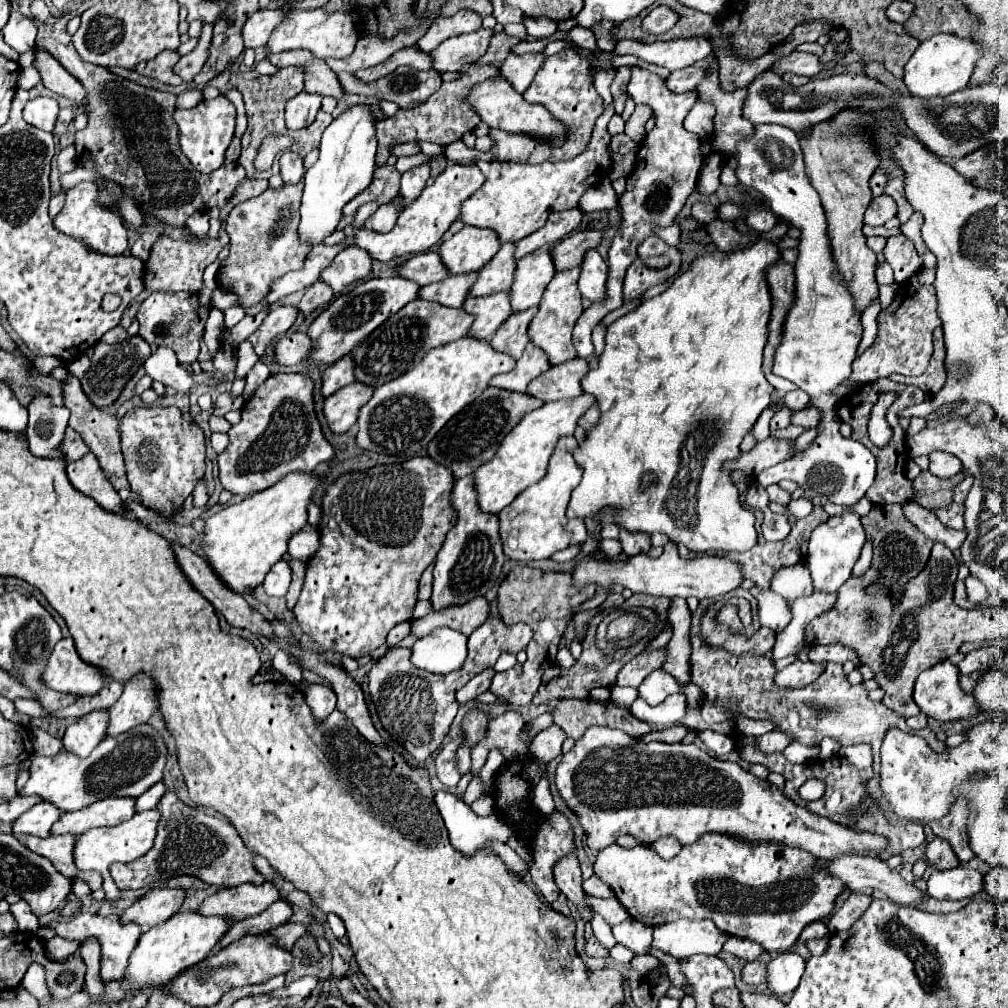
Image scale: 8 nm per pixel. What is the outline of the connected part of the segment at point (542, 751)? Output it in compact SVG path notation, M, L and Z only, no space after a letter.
M553 725L553 727L541 731L541 733L533 739L533 743L529 745L529 749L531 749L531 753L533 753L537 759L541 759L543 763L549 763L549 761L553 761L555 757L561 755L561 745L563 745L563 741L565 741L565 733L561 731L561 727Z

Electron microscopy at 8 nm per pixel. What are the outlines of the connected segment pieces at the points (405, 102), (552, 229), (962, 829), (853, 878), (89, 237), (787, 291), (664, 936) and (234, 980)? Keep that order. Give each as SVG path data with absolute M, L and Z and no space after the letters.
M397 67L397 71L371 83L363 83L351 73L339 73L339 81L347 93L359 93L367 97L393 101L399 105L399 109L417 107L441 85L439 73L415 71L411 67Z
M569 209L569 211L559 211L559 213L549 215L545 227L541 227L539 231L517 241L517 259L521 259L523 255L527 255L539 247L555 245L581 223L581 217L583 217L583 213L579 209Z
M957 799L957 803L953 803L953 807L947 811L947 815L945 815L943 819L925 823L925 825L929 825L929 827L933 829L933 833L935 833L937 837L947 839L947 841L951 843L951 847L953 847L953 851L955 851L955 855L957 855L957 859L959 859L961 863L967 863L969 859L973 859L973 857L975 857L975 855L973 855L973 851L971 851L971 847L969 847L967 819L969 819L969 805L967 805L967 799Z
M843 855L827 863L827 869L833 877L839 877L849 891L859 891L865 887L883 891L891 901L899 905L915 907L923 899L925 893L917 891L913 885L905 883L903 877L887 867L887 863L873 859L873 857L859 857L859 855Z
M83 181L67 191L67 201L63 211L55 217L53 225L63 235L69 235L81 243L85 243L91 251L99 251L101 255L121 255L129 243L127 243L127 229L123 227L123 221L117 211L105 209L97 205L97 187L91 181Z
M779 259L767 269L767 283L773 299L773 309L769 317L769 335L767 335L767 345L765 345L765 359L763 359L763 369L773 367L773 355L779 345L785 313L789 311L793 303L793 293L795 293L795 275L793 275L793 265Z
M677 919L673 923L653 927L653 947L677 959L695 953L719 955L729 935L717 931L709 921Z
M265 933L247 935L231 943L229 947L221 949L217 955L189 967L179 977L175 977L167 987L173 991L173 995L183 999L191 1007L209 1007L209 1005L215 1005L221 999L221 995L229 991L231 987L257 985L275 975L287 973L289 969L291 969L291 953L279 949L271 935L265 935Z

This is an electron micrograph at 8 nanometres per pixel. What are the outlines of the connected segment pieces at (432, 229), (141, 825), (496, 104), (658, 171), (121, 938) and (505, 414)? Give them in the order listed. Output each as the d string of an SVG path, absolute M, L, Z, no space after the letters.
M451 165L447 167L431 187L425 187L423 193L409 205L403 209L403 213L397 217L395 227L381 235L381 233L373 233L369 229L363 227L353 227L348 225L343 229L347 237L353 237L355 245L365 249L371 259L377 259L381 263L387 263L391 259L399 259L403 255L417 255L423 251L429 251L433 245L437 245L443 237L443 233L447 231L447 227L459 217L459 209L463 205L463 201L473 195L481 185L485 183L485 175L481 173L481 169L477 165Z
M151 809L151 811L141 811L135 813L131 819L123 821L121 825L115 827L97 827L93 831L87 831L83 835L77 837L75 849L73 849L73 859L75 865L83 871L99 871L103 878L102 888L105 891L107 900L115 900L120 896L120 890L115 885L109 875L109 865L111 863L129 863L139 859L141 855L145 855L149 851L149 847L153 847L153 839L155 839L155 831L157 831L157 823L159 823L159 811Z
M503 77L487 79L485 83L479 83L477 87L473 87L473 91L469 95L469 103L479 113L479 117L487 123L489 129L499 129L499 131L507 131L507 133L525 133L525 135L531 135L533 139L549 143L551 147L559 147L567 139L569 131L559 119L555 119L543 105L527 103L523 99L523 95L517 93Z
M633 67L631 83L629 83L629 95L633 101L643 103L651 107L655 117L655 129L645 135L639 151L633 173L627 177L627 191L621 197L621 215L623 223L617 235L613 237L613 243L609 247L609 277L607 277L607 293L609 303L591 303L581 319L577 321L577 327L573 329L573 343L579 353L579 357L589 357L593 353L593 341L591 331L597 327L597 323L613 309L623 305L621 289L623 289L623 277L627 267L637 259L637 245L653 235L653 225L667 227L673 223L673 219L681 213L687 197L697 191L697 177L703 165L703 155L699 151L699 137L695 133L685 131L683 119L697 101L697 91L687 93L671 93L665 87L665 79L657 73L651 73L643 67Z
M77 913L71 921L67 923L51 923L53 929L57 931L59 937L63 939L69 939L69 941L77 941L77 943L83 943L85 939L89 937L95 937L101 945L101 969L99 969L99 975L101 975L101 981L103 983L109 983L109 981L119 981L125 973L125 967L127 967L127 959L133 951L133 945L137 945L137 939L141 935L141 929L139 925L131 923L131 925L123 925L119 921L117 915L107 915L107 917L101 917L101 915L93 915L93 913Z
M487 387L471 405L467 405L463 411L459 411L455 417L447 421L447 425L427 445L427 455L433 461L449 467L453 471L453 479L463 479L469 473L473 473L479 465L487 463L499 449L505 435L527 413L531 413L533 409L539 409L541 405L543 405L541 399L533 399L525 393Z

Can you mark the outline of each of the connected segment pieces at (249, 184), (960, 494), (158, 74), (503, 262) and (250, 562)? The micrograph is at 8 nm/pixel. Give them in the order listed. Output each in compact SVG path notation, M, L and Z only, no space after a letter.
M245 179L245 183L241 183L241 187L235 191L233 199L229 199L229 205L221 207L221 213L219 213L221 223L225 221L225 217L229 215L229 211L231 211L235 205L239 205L239 203L251 199L251 197L261 195L265 189L267 189L267 179Z
M965 477L959 485L955 485L955 489L953 489L953 503L949 507L931 509L933 513L937 513L937 519L943 525L953 527L953 529L963 529L965 527L963 509L965 509L965 497L967 497L967 491L969 491L971 483L973 483L973 477Z
M163 51L161 55L157 55L157 57L151 59L151 61L137 63L137 67L133 67L133 71L137 71L139 75L157 79L157 81L161 81L161 83L167 83L167 85L179 85L179 83L181 83L181 77L177 77L177 75L173 73L173 65L175 65L177 61L179 61L177 51Z
M503 243L497 255L479 271L475 285L469 289L469 297L483 297L499 291L507 291L515 273L515 243Z
M291 473L281 483L275 483L273 487L259 491L237 505L227 505L205 521L201 549L207 557L209 567L223 581L225 587L229 587L233 593L243 595L247 591L255 591L263 583L269 569L287 553L289 537L307 525L307 505L311 503L311 495L317 485L319 485L319 479L313 473Z

